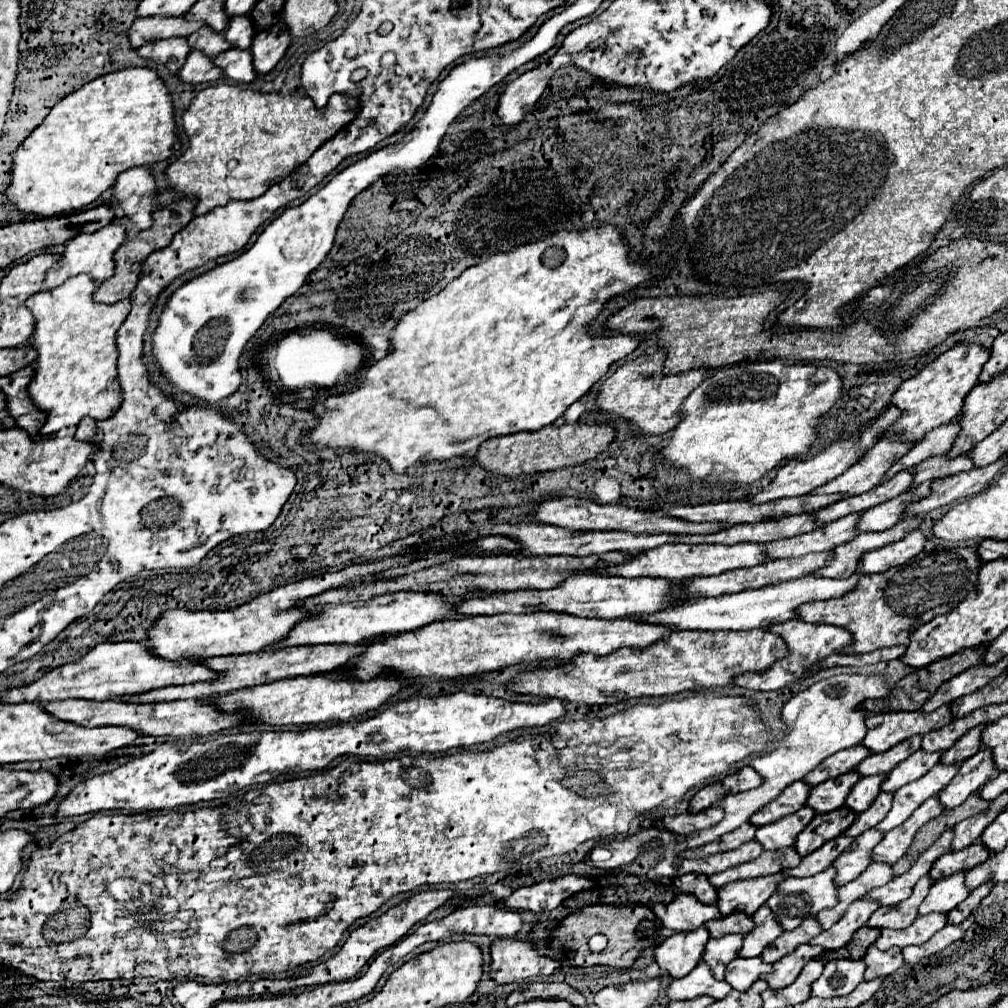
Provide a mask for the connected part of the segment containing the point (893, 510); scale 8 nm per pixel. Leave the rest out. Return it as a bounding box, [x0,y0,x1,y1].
[859,484,931,532]

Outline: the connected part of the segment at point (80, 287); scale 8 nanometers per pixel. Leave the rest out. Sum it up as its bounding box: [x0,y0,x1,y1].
[25,274,131,436]

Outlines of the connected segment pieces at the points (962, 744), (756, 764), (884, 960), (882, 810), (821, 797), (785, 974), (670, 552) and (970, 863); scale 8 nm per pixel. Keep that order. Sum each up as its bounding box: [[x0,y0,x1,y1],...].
[[941,724,987,764],[675,674,891,852],[863,944,903,980],[847,792,893,838],[807,770,861,812],[765,944,825,990],[607,542,767,582],[929,842,991,880]]

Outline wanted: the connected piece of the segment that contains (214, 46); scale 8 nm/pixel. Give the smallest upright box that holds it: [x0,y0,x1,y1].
[187,26,231,58]

